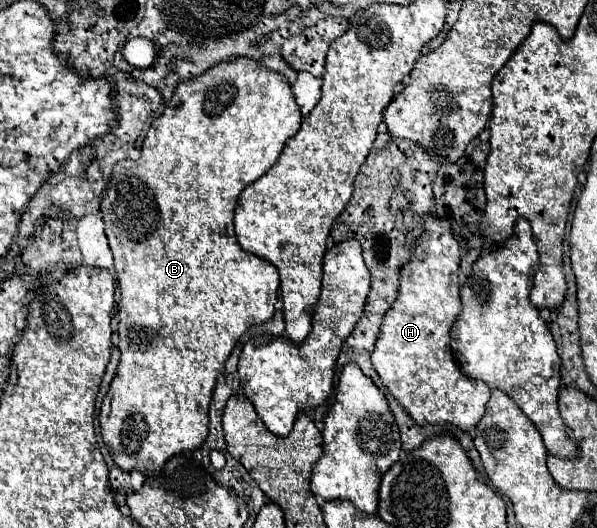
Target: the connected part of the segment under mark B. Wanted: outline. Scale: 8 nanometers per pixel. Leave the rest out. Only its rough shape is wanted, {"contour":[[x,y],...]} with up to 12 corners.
{"contour":[[282,74],[178,82],[102,194],[122,358],[102,440],[200,448],[278,270],[240,192],[298,132]]}

